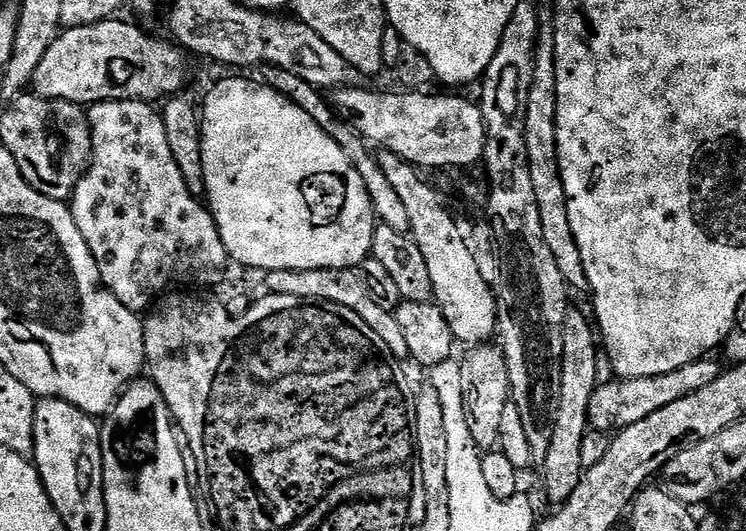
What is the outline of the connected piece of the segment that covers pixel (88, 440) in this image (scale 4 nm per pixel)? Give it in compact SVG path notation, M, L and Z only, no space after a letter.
M44 398L36 406L36 451L34 453L34 463L40 472L40 477L44 483L46 494L50 502L58 506L60 496L76 496L82 498L82 486L79 488L56 488L56 472L78 472L76 476L90 476L90 481L94 476L104 476L104 448L101 444L101 425L97 423L88 413L83 412L78 406L59 398Z

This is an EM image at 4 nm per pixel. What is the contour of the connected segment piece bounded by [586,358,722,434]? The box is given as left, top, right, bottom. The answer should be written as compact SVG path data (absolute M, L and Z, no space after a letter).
M701 358L661 376L635 376L633 380L612 378L609 384L601 383L591 389L592 397L588 400L588 408L586 407L587 427L597 428L600 432L608 432L607 434L620 432L624 427L633 426L656 410L686 398L691 392L698 391L708 383L714 382L721 371L721 365L716 365L712 358Z

